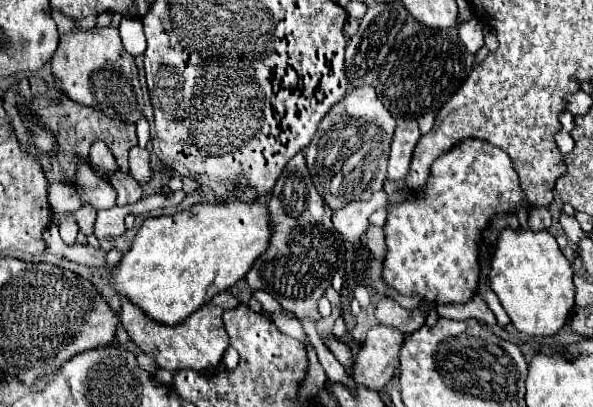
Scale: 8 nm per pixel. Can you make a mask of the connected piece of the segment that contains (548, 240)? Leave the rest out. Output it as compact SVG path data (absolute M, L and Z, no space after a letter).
M504 230L498 238L490 282L500 304L510 316L516 330L528 336L554 336L568 322L574 310L574 270L570 262L562 256L554 236L546 230Z

